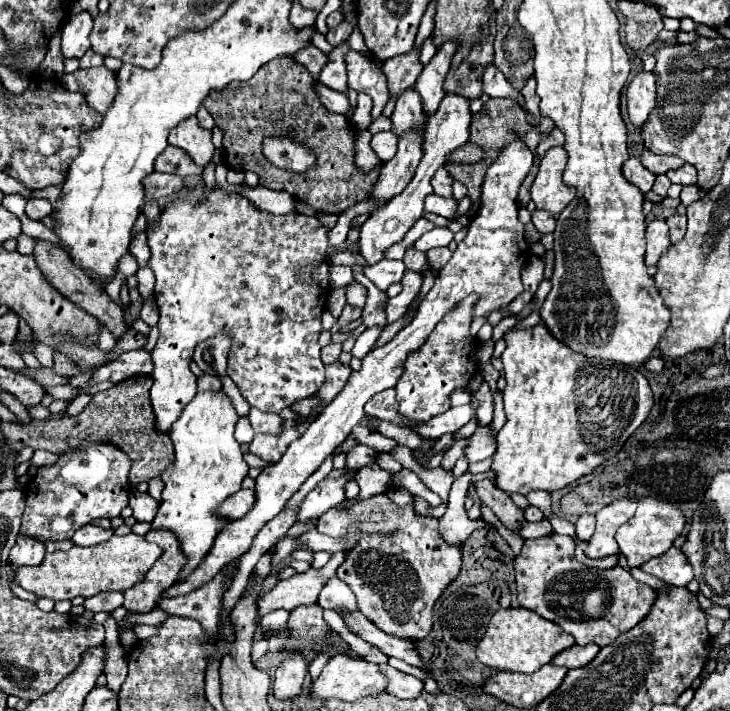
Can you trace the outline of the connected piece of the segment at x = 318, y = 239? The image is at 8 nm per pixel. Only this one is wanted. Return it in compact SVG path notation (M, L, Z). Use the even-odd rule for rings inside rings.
M204 182L196 184L188 190L186 198L170 202L160 212L158 220L152 220L146 228L148 246L152 250L148 268L156 276L154 300L160 310L160 338L152 350L154 386L150 390L160 430L168 430L180 416L184 404L196 394L196 376L190 370L194 348L198 342L220 332L232 334L228 376L234 380L248 404L262 412L280 412L302 398L310 398L324 382L318 336L322 332L320 318L330 294L330 228L316 216L304 216L300 212L282 216L262 212L242 194L228 194L220 190L218 184L204 200L206 192L208 188Z

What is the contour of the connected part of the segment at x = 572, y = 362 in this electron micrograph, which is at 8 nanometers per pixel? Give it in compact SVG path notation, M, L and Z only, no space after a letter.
M544 322L528 330L508 330L504 340L506 350L502 354L502 364L508 382L504 388L506 424L496 436L498 448L492 462L492 470L498 476L496 486L504 492L552 492L568 486L584 474L590 474L598 464L618 454L628 436L642 426L654 404L648 380L638 370L626 364L602 366L602 362L570 350L550 334Z

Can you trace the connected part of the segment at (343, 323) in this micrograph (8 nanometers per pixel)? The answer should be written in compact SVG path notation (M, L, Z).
M346 304L346 308L342 310L342 316L338 318L338 326L340 326L340 328L346 328L350 322L358 320L358 318L360 318L360 314L362 314L362 312L360 312L358 308L352 308L352 306L348 306L348 304Z

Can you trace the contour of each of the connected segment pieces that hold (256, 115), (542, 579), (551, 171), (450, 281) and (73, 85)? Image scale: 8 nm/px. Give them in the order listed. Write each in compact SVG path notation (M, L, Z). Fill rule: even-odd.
M290 56L270 60L270 64L264 64L254 78L246 80L246 84L228 84L222 90L210 92L204 106L212 114L216 126L224 132L228 168L242 172L254 170L260 176L262 186L270 190L284 190L294 198L306 200L320 214L342 214L346 208L368 200L374 184L378 182L382 164L374 166L370 172L356 166L356 128L346 116L334 114L322 106L314 76L306 66L298 64ZM288 130L294 132L298 142L304 142L316 152L318 164L314 166L314 172L306 172L306 176L290 176L290 172L282 172L264 160L262 136L282 134Z
M550 534L524 540L524 548L514 560L514 570L520 606L564 628L576 638L578 646L594 642L602 648L610 644L620 632L634 628L654 602L654 590L634 580L622 566L600 570L586 568L574 560L570 536ZM592 592L602 592L604 598L590 598Z
M564 146L550 148L546 152L546 156L542 158L536 180L530 188L536 208L558 214L576 196L576 188L566 186L562 180L562 172L566 168L566 162L568 162L568 152Z
M516 140L514 144L502 150L502 156L492 164L490 172L486 172L486 184L482 184L481 206L468 224L466 238L458 244L448 264L438 272L436 282L432 290L428 292L428 296L422 300L414 320L406 328L402 328L394 340L366 354L366 358L362 360L362 368L358 372L352 372L342 392L318 414L318 418L310 424L310 428L288 446L280 462L266 466L262 474L256 478L256 504L252 512L248 512L240 520L230 522L230 528L218 534L214 548L208 552L206 560L194 570L194 574L188 576L186 582L176 584L174 588L168 588L164 592L166 596L178 596L178 594L192 592L194 588L208 582L230 560L240 558L240 554L244 554L252 546L252 538L258 534L258 530L284 508L290 496L302 486L302 482L314 470L320 468L320 464L346 440L350 430L364 418L364 404L374 394L396 386L398 378L402 376L402 368L404 368L408 354L418 350L424 344L424 340L430 336L430 332L436 328L436 324L446 314L450 314L454 308L458 308L458 304L466 296L470 294L478 296L478 302L472 308L472 316L480 318L492 310L506 306L524 290L520 282L520 270L530 256L530 246L524 238L524 224L518 220L516 196L518 196L520 184L524 182L526 174L532 168L532 162L534 162L534 154L524 142Z
M106 66L62 74L60 84L70 92L84 92L88 104L100 114L106 112L106 104L116 96L116 76Z

